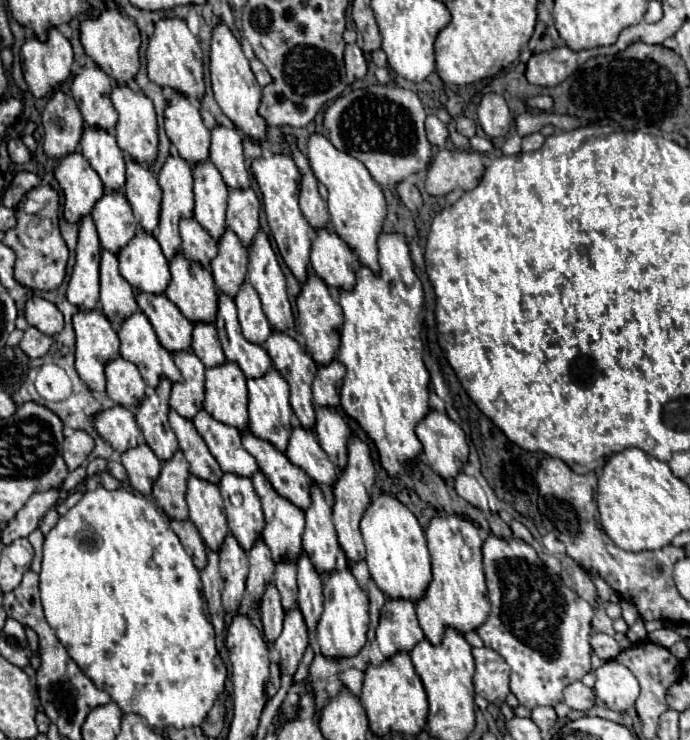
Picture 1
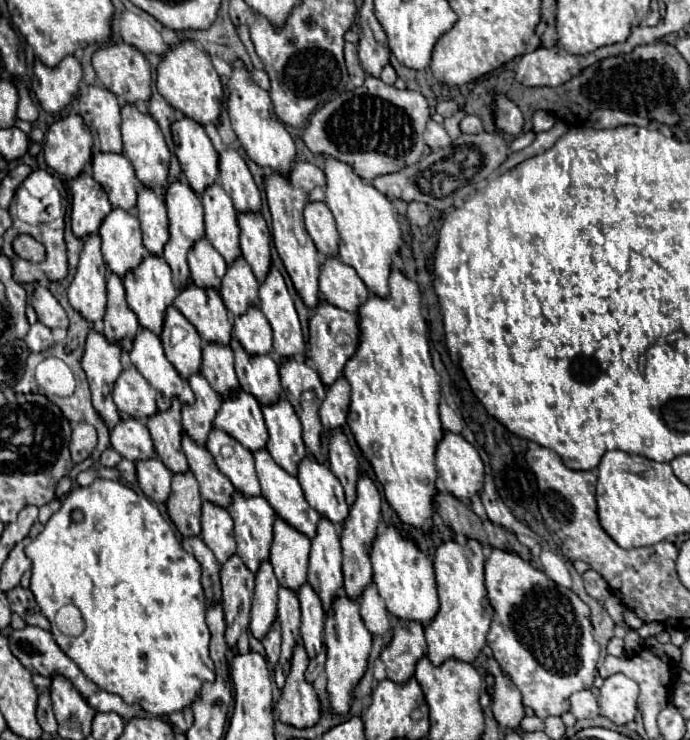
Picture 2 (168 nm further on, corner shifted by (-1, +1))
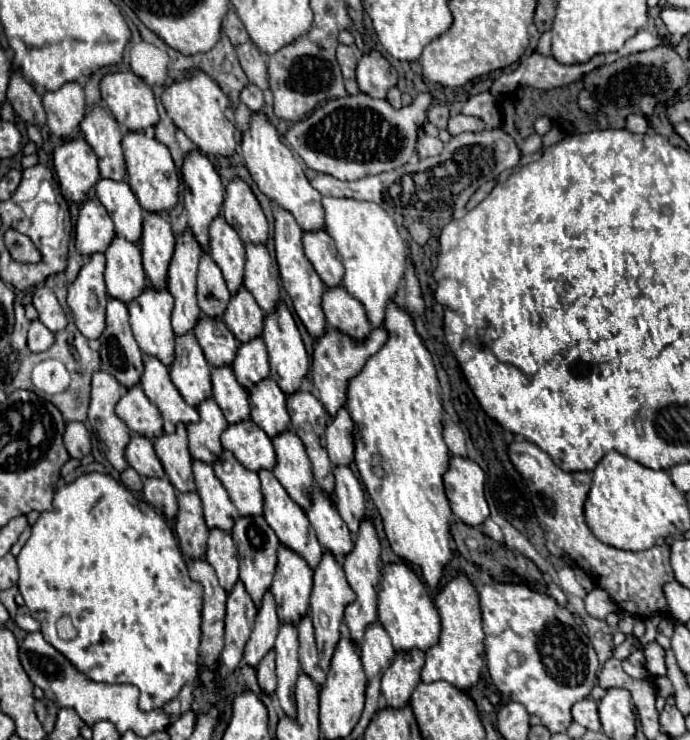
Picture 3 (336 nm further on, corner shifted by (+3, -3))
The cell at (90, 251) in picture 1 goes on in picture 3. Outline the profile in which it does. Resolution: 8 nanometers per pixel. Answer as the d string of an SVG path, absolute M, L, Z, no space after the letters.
M95 253L79 271L77 279L69 285L67 305L73 313L77 329L87 339L99 339L105 331L105 305L107 289L103 281L105 255Z

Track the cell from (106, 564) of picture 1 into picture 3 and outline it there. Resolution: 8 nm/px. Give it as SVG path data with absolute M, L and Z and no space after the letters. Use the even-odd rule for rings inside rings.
M85 473L85 475L77 477L71 485L59 487L55 491L55 497L53 497L53 509L43 511L39 515L37 523L31 527L31 537L27 539L21 553L17 555L17 565L19 565L19 571L21 571L21 577L17 581L19 593L23 595L31 617L35 617L39 621L43 637L57 651L61 651L79 671L83 671L89 679L101 681L101 683L131 683L131 685L137 685L141 689L141 697L139 697L139 709L141 711L151 711L151 709L163 707L165 703L169 703L173 697L179 695L183 685L195 683L199 679L199 641L201 641L199 625L201 625L203 587L199 587L199 583L189 579L187 565L183 561L181 549L179 549L174 532L167 525L165 517L149 503L135 497L131 491L127 491L127 487L123 487L111 475L107 475L107 473ZM63 615L69 615L75 629L77 629L77 637L73 641L59 639L59 635L55 631L55 623Z

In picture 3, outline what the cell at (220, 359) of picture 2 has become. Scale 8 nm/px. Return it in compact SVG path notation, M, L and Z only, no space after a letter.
M215 367L211 371L213 399L223 409L229 423L241 423L251 417L251 407L247 403L247 391L237 383L231 367Z

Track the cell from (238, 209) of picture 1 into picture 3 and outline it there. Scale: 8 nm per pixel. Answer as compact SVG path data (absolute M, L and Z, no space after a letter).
M245 245L247 249L247 263L245 263L245 281L243 285L247 287L247 291L255 297L257 305L263 309L263 313L267 315L267 311L275 311L275 303L279 303L279 271L273 267L271 255L263 245Z

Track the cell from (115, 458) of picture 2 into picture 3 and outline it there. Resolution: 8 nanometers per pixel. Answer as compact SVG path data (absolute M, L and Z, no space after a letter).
M109 373L93 375L93 391L89 405L89 423L95 423L95 431L101 439L101 453L117 469L125 471L129 467L123 451L131 439L129 427L115 415L115 403L125 395L125 389Z

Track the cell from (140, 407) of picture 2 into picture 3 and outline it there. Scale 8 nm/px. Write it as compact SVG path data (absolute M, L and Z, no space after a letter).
M139 385L131 387L127 395L117 403L117 415L125 421L125 425L147 439L157 439L163 435L163 419L159 409L147 399Z

